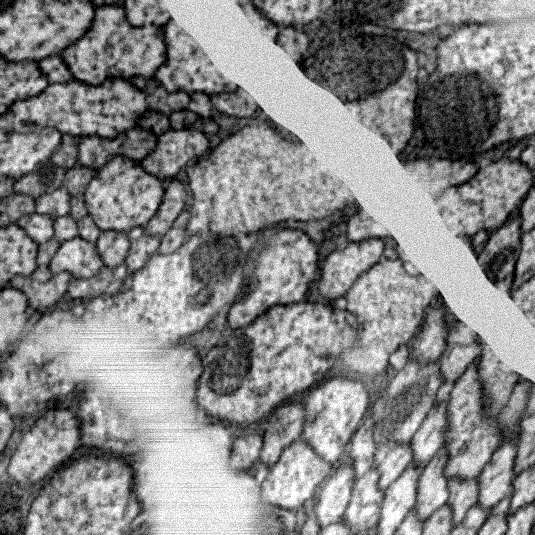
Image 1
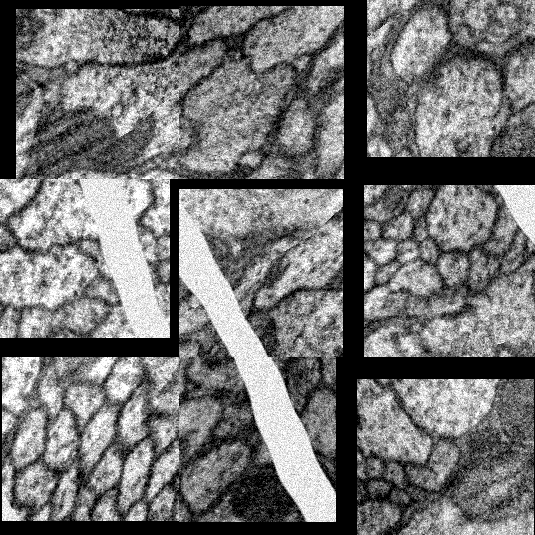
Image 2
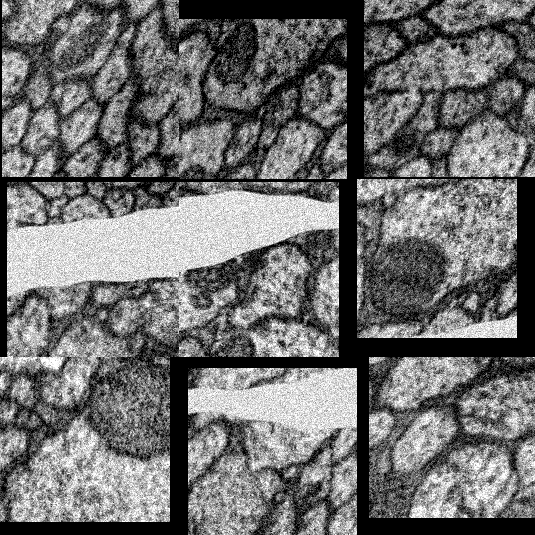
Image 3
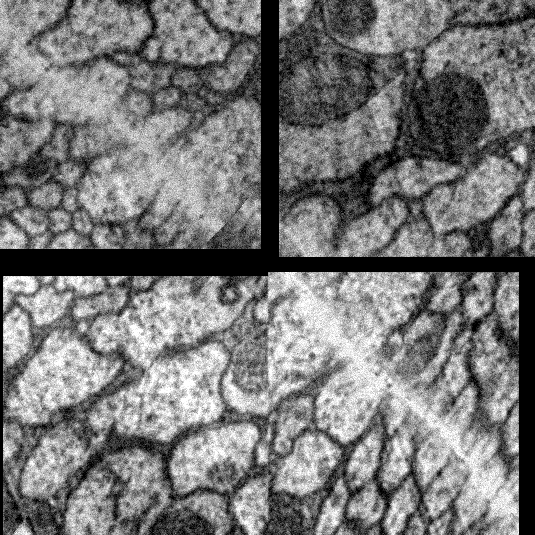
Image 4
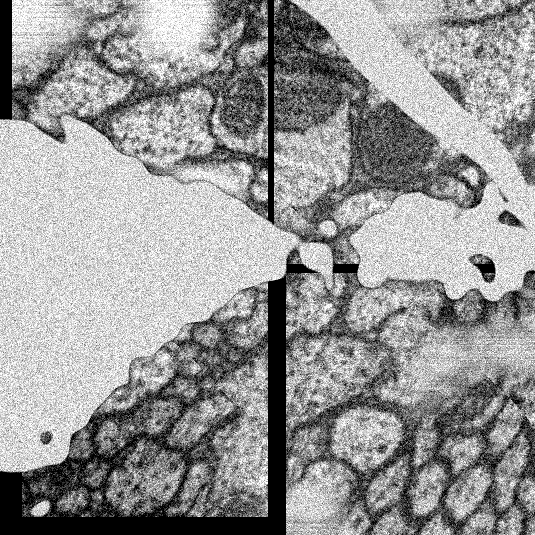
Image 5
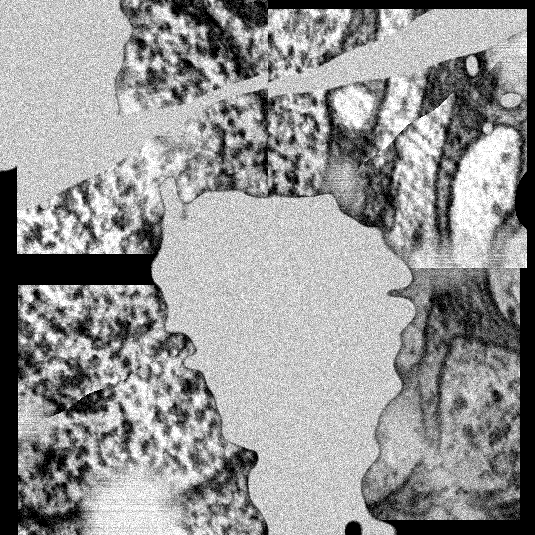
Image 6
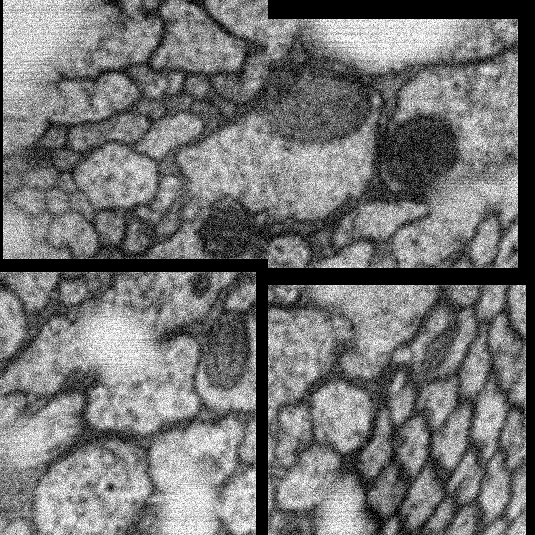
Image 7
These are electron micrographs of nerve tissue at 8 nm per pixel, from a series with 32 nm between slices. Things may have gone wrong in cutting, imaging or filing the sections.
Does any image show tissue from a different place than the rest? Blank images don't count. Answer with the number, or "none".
6

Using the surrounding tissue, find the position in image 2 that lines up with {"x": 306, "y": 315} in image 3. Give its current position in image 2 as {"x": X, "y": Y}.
{"x": 334, "y": 284}

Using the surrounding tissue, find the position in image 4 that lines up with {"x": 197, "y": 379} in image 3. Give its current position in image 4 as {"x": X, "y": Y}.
{"x": 374, "y": 186}

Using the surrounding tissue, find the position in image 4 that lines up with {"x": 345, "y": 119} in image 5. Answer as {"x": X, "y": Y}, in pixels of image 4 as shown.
{"x": 395, "y": 89}

